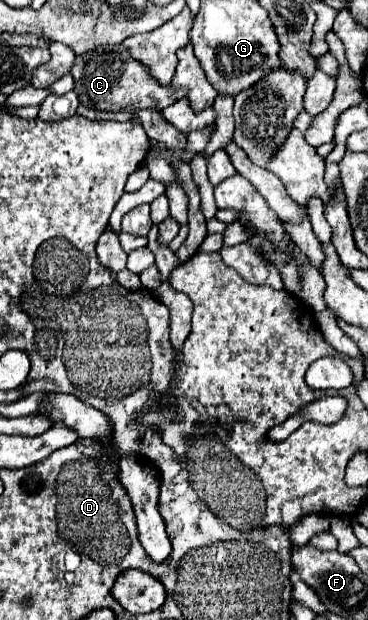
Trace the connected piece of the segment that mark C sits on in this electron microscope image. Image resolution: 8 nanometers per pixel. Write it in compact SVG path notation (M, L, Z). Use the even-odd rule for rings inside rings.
M101 45L93 51L75 57L75 65L71 67L71 75L75 79L75 93L81 103L87 107L95 107L99 111L139 111L139 109L163 110L187 95L185 87L173 87L157 83L149 69L135 61L131 53L123 45Z

